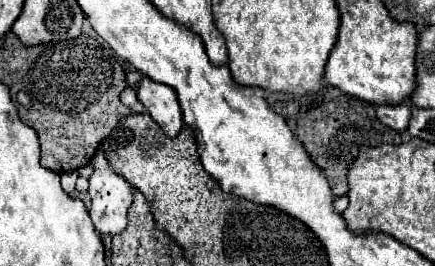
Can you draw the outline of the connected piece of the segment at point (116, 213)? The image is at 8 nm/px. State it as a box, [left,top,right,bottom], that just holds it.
[90,151,134,235]

